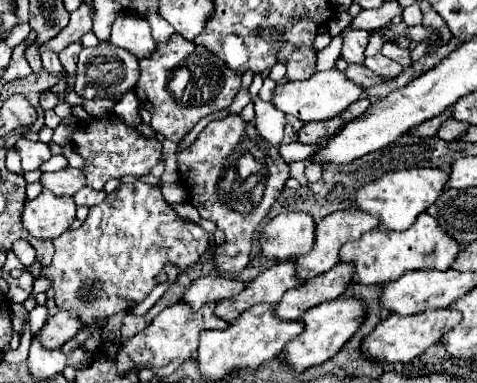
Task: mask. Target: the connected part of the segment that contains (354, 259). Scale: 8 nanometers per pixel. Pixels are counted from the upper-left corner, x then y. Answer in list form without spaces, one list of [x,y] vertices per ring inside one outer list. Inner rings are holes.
[[[424,212],[404,232],[380,232],[374,228],[360,240],[344,244],[340,250],[340,262],[354,266],[354,284],[384,284],[400,278],[400,274],[406,270],[448,270],[456,254],[458,242],[452,242],[452,238],[448,238],[448,234],[436,226],[436,220]]]

